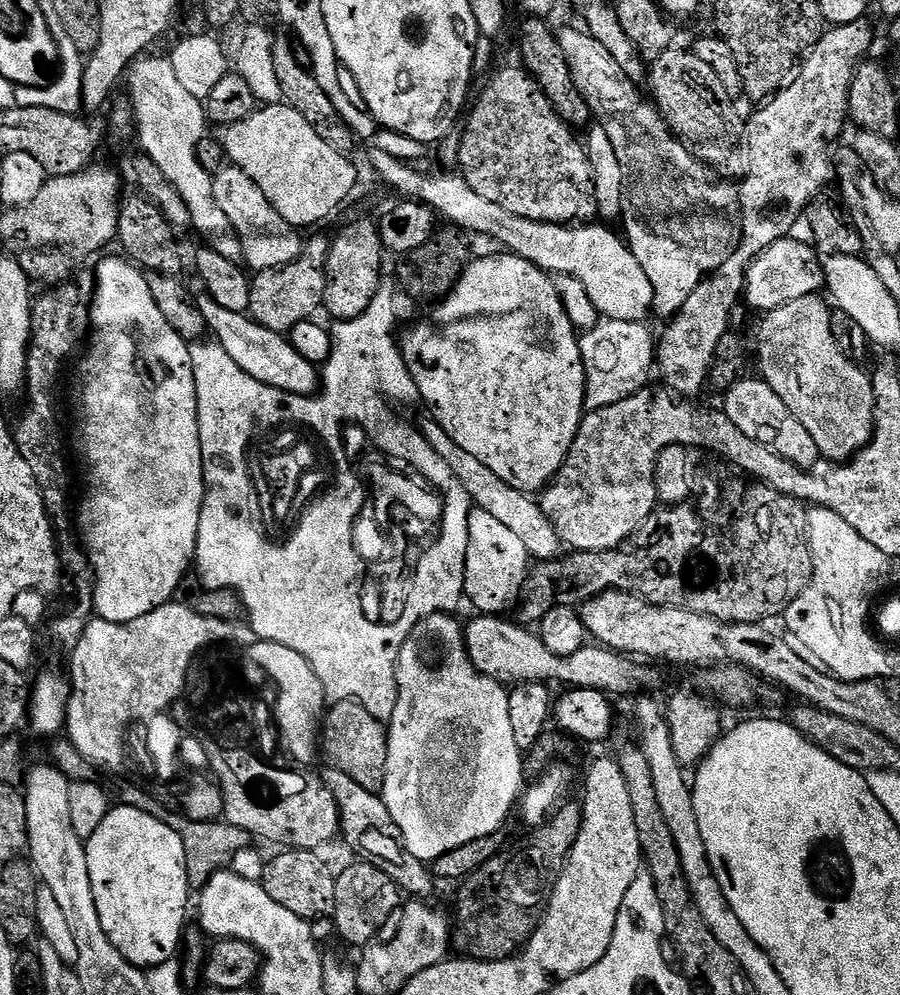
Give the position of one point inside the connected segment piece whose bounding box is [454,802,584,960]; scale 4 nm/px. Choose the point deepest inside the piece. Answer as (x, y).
(497, 909)

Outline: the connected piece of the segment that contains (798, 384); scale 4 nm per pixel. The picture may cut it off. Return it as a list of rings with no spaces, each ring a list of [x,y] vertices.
[[[823,295],[806,298],[794,298],[778,310],[763,313],[760,329],[756,332],[756,356],[760,359],[760,372],[765,384],[768,384],[786,402],[790,414],[806,426],[810,438],[818,446],[821,457],[832,462],[847,462],[856,453],[861,452],[872,440],[876,423],[874,422],[874,390],[872,377],[863,372],[861,365],[848,360],[846,354],[838,348],[831,333],[831,314],[833,309]]]

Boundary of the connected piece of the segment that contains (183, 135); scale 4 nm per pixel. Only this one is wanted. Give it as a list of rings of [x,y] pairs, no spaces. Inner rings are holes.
[[[144,54],[132,61],[127,73],[128,92],[134,117],[135,131],[140,131],[143,155],[149,156],[183,196],[192,215],[191,227],[196,228],[203,243],[222,258],[243,261],[242,242],[230,226],[230,218],[222,214],[222,206],[214,198],[213,173],[202,170],[196,157],[198,142],[206,134],[206,113],[203,103],[178,82],[174,66],[164,56]]]

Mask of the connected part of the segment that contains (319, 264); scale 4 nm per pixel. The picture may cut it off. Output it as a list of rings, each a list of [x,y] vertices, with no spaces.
[[[312,236],[303,241],[300,257],[281,268],[261,268],[251,277],[250,306],[247,315],[258,321],[266,330],[288,334],[304,321],[311,321],[316,311],[324,308],[326,294],[326,258],[329,237]]]

